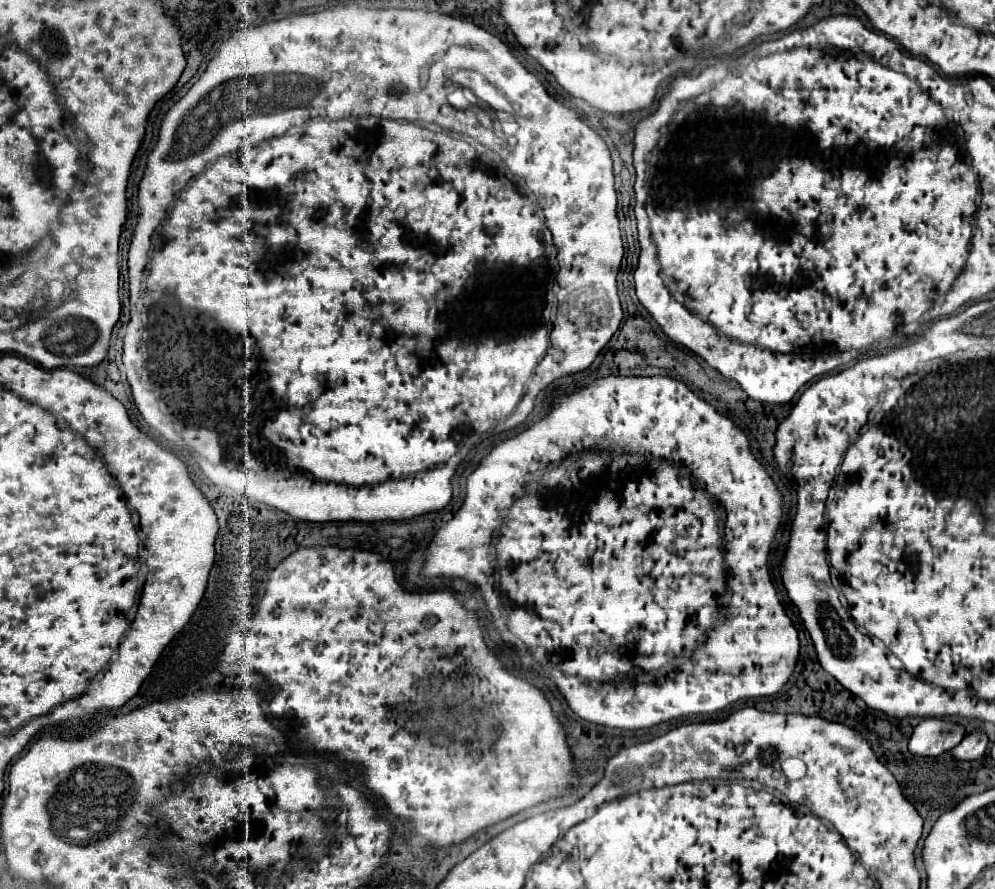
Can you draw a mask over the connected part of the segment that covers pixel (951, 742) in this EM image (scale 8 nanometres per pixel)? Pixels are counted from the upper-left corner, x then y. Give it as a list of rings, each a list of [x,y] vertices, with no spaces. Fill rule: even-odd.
[[[922,719],[910,737],[908,749],[914,755],[938,757],[950,751],[964,737],[964,727],[948,719]]]

